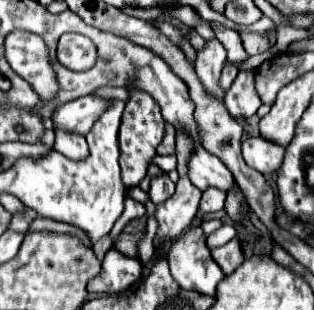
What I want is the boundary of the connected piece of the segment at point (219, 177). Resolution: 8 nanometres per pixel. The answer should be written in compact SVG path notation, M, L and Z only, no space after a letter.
M203 147L195 149L195 153L191 155L189 177L191 177L191 183L201 191L209 187L217 187L229 193L231 189L235 189L235 179L231 171L215 155L207 153Z

